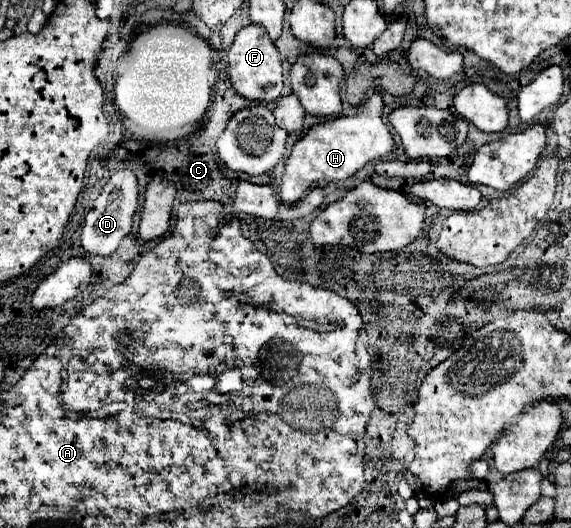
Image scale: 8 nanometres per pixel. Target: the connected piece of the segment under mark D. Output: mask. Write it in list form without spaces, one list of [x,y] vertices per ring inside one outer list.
[[[118,170],[112,174],[104,190],[94,202],[94,208],[86,214],[82,226],[82,248],[86,254],[94,256],[112,256],[120,242],[132,230],[132,216],[138,208],[138,182],[132,170]]]

